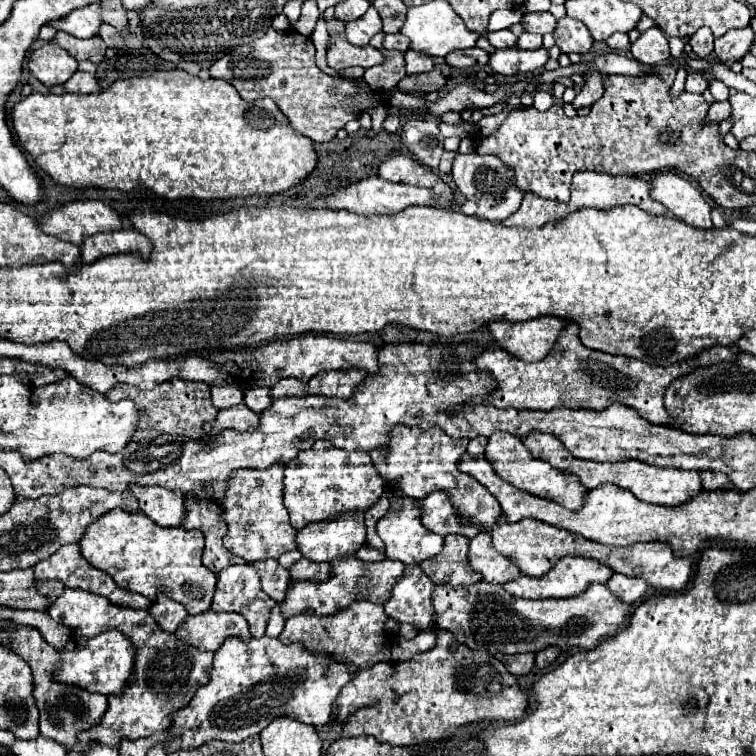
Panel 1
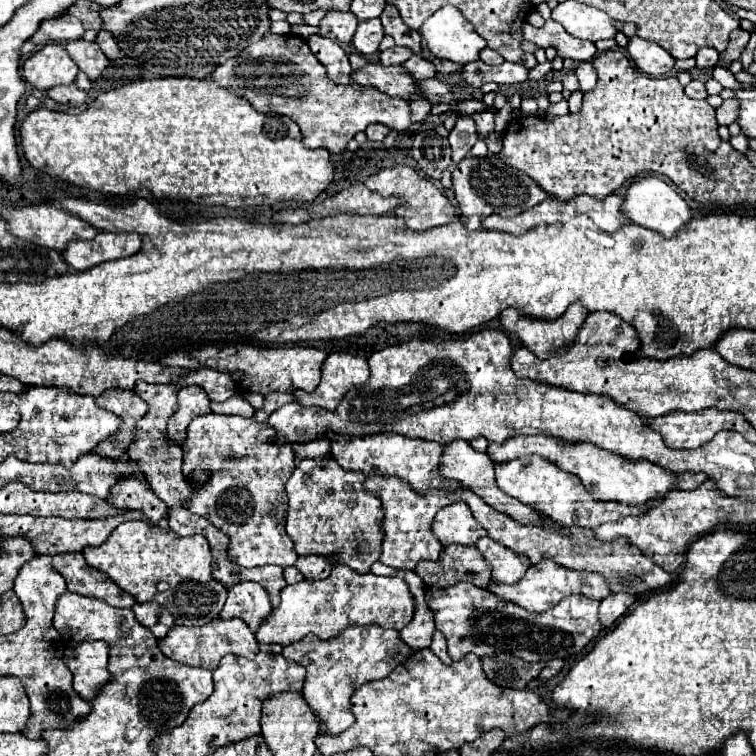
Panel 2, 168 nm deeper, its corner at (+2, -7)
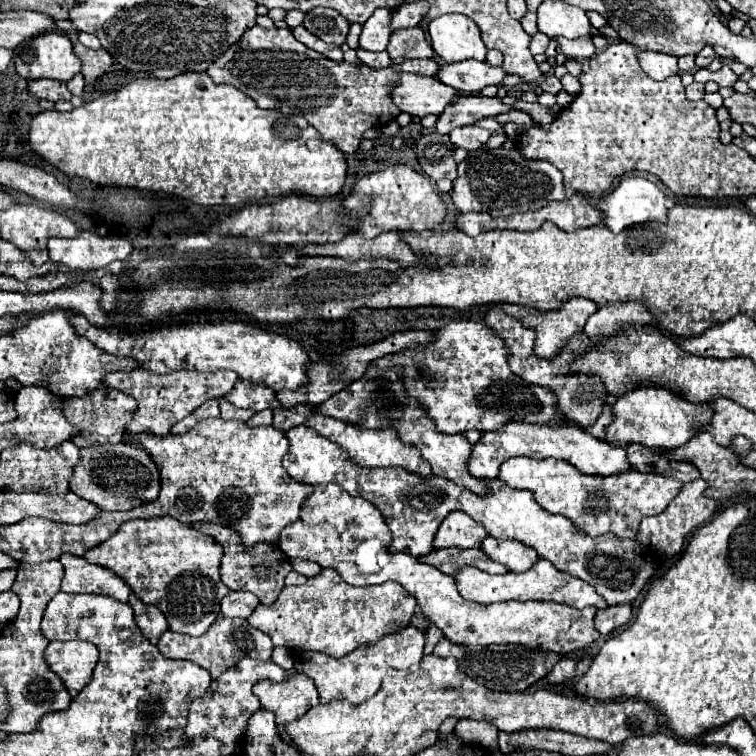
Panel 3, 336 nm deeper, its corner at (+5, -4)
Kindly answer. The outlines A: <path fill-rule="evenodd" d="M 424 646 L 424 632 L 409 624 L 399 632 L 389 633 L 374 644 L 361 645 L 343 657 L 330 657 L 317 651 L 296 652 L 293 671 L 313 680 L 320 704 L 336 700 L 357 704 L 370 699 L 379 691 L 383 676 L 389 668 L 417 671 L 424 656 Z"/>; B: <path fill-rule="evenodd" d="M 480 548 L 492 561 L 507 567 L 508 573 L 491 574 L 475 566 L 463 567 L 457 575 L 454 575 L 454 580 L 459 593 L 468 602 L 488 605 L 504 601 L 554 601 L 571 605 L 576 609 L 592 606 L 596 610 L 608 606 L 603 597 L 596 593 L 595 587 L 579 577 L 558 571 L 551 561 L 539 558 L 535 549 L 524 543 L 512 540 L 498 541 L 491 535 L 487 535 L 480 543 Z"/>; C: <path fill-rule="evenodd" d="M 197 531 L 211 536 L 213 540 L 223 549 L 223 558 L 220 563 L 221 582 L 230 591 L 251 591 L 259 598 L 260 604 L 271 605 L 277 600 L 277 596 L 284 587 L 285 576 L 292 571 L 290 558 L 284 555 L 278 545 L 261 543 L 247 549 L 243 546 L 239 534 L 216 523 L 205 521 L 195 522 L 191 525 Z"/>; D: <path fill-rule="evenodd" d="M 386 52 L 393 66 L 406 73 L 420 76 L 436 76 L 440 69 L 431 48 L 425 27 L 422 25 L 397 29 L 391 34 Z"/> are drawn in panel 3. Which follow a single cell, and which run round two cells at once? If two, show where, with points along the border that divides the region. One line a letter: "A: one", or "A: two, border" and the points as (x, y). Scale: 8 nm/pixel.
A: one
B: two, border (539, 558), (525, 570), (508, 572)
C: one
D: two, border (434, 58), (407, 58), (396, 66)

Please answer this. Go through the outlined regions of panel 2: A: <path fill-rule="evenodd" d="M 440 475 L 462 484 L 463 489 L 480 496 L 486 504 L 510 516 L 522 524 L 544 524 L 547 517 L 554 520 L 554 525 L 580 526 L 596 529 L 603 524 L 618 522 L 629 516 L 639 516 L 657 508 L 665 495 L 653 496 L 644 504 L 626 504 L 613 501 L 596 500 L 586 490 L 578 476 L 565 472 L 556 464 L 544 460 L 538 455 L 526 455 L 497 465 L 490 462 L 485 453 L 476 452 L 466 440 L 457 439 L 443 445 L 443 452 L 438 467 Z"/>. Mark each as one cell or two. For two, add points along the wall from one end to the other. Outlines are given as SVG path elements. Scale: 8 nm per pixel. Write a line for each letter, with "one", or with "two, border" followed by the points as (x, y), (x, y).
A: two, border (495, 465), (494, 477), (496, 484), (509, 495), (529, 505), (544, 518)

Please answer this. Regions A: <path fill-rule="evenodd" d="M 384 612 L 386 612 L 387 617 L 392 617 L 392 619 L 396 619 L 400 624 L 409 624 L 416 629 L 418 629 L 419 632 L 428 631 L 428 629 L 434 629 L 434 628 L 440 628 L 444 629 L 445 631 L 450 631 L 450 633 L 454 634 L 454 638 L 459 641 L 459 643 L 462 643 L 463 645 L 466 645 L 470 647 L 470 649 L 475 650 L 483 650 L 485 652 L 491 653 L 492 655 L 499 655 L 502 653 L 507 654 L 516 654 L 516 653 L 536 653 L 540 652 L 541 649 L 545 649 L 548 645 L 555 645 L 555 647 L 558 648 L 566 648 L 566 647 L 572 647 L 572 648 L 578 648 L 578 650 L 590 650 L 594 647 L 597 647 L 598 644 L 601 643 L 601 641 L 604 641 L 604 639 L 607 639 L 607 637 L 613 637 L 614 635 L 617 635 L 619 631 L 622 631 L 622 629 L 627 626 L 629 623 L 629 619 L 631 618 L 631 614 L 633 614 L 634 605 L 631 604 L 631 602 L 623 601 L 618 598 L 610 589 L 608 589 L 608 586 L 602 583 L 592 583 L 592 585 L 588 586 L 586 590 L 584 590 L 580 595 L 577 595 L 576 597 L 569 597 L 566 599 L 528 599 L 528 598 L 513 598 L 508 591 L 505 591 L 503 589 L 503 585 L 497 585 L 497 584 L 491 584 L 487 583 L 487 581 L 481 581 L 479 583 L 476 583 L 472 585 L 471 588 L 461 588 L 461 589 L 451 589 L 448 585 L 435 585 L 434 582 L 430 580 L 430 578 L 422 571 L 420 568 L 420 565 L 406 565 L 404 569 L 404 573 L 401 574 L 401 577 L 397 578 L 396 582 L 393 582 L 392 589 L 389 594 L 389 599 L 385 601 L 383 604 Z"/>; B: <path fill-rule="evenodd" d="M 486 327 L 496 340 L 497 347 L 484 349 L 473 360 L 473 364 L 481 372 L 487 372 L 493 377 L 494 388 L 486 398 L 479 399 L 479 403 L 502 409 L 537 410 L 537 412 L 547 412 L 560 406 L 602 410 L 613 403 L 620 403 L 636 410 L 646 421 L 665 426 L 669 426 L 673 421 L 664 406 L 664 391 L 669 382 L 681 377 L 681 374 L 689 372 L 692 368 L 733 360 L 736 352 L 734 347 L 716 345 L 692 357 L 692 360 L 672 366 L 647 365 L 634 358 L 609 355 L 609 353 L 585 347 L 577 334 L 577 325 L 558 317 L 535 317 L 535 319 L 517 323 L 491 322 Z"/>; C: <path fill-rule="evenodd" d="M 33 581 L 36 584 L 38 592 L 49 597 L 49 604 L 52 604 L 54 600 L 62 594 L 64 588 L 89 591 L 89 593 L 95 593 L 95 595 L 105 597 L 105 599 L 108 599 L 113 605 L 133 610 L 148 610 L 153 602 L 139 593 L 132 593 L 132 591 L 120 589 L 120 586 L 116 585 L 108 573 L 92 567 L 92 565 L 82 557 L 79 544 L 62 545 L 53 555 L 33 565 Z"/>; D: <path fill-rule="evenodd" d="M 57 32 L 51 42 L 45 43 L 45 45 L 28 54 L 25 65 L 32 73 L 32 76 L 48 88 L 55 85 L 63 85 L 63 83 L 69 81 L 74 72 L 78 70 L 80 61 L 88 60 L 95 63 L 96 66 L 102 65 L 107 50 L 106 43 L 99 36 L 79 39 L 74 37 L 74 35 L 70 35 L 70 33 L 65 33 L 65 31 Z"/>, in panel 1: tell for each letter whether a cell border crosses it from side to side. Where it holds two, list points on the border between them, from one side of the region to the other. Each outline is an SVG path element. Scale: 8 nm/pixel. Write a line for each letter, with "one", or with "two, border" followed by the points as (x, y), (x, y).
A: two, border (437, 586), (432, 596), (433, 621), (436, 626)
B: two, border (567, 322), (559, 331), (549, 351), (539, 360), (525, 361), (503, 348), (497, 347)
C: two, border (36, 584), (40, 581), (58, 580), (65, 587)
D: two, border (51, 42), (61, 46), (78, 62)

